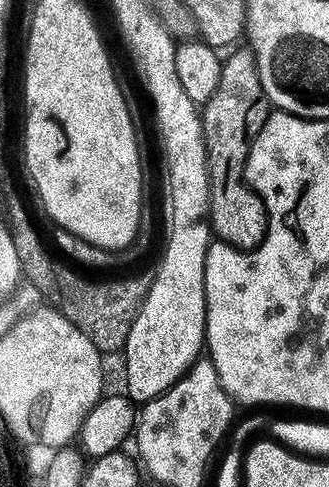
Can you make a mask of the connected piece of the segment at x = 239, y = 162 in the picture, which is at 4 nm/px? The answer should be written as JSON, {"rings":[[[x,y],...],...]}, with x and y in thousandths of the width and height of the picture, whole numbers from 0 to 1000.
{"rings":[[[705,99],[687,111],[693,117],[675,119],[660,187],[611,218],[629,359],[641,366],[635,460],[669,497],[717,513],[772,513],[809,483],[812,441],[796,409],[739,370],[739,345],[751,339],[763,290],[818,238],[818,209],[793,179],[772,113],[760,99],[726,99]]]}

